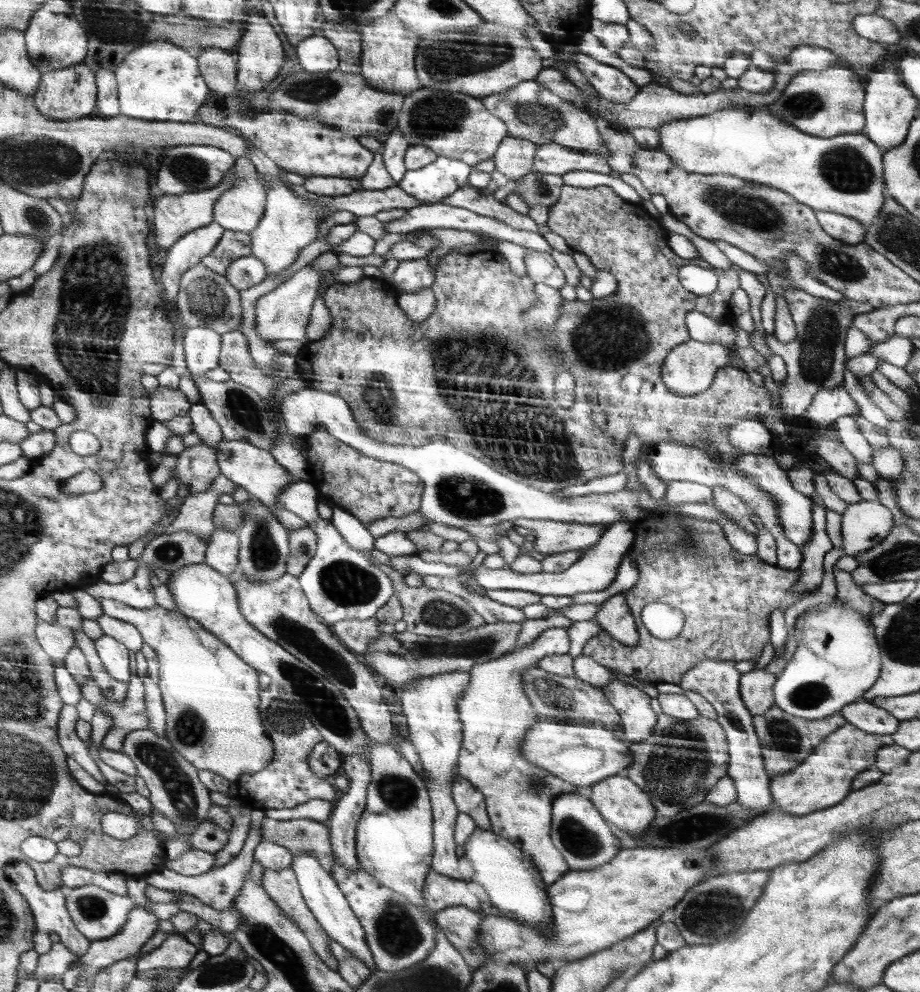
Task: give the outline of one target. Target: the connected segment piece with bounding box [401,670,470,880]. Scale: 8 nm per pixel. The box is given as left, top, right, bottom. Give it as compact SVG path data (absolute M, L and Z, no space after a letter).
M453 670L427 677L418 683L406 685L402 690L402 712L408 726L409 742L415 746L425 771L425 785L433 807L433 858L432 870L453 879L462 879L458 872L458 856L454 844L454 822L459 810L452 802L452 770L461 755L464 744L464 724L457 703L470 682L469 672Z

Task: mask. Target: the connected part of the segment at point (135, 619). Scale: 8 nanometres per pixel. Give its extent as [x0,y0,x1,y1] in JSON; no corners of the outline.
[101,598,276,783]

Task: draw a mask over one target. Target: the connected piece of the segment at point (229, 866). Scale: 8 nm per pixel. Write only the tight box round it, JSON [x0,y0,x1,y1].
[146,809,267,911]

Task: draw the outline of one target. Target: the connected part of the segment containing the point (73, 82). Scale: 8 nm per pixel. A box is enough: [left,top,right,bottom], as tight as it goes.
[35,62,99,120]

